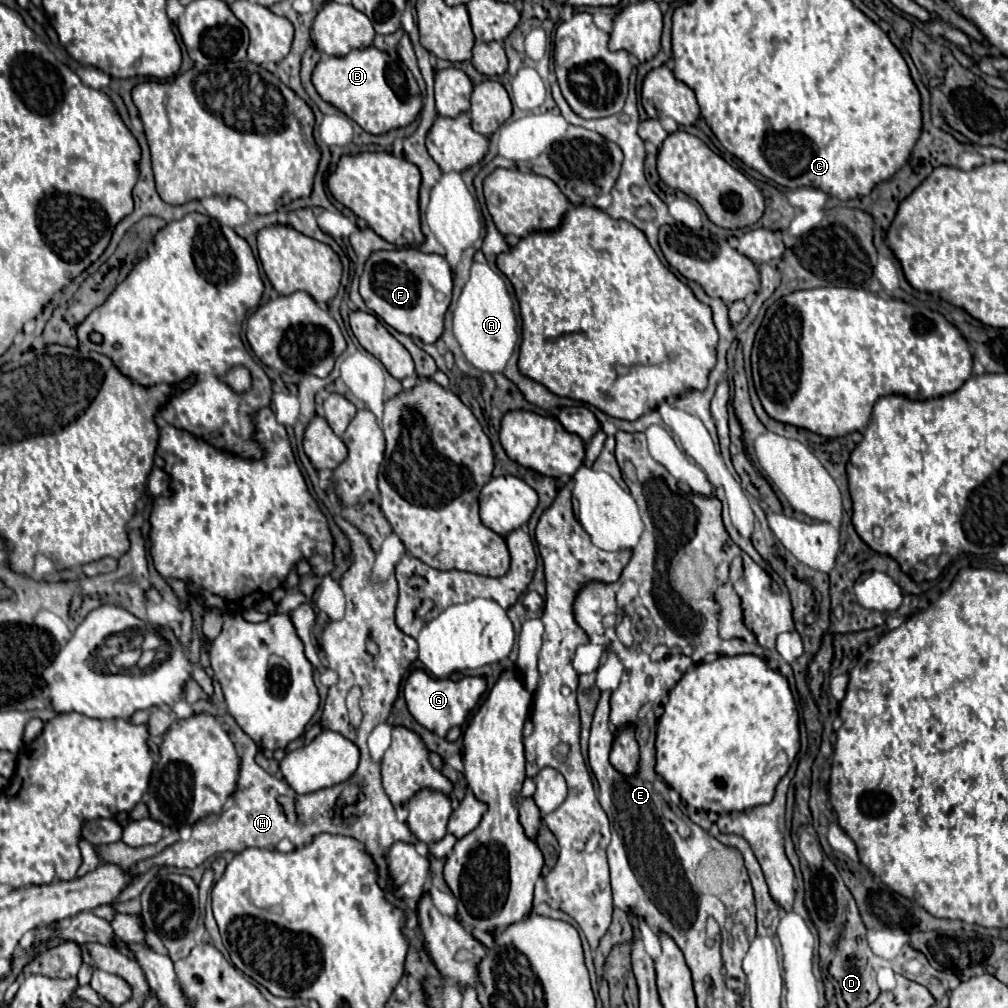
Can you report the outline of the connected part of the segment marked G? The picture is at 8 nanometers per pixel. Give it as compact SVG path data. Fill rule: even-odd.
M414 669L404 685L408 711L422 727L426 727L438 737L446 737L446 733L452 727L462 727L468 715L472 713L472 709L478 705L484 691L486 691L486 679L482 675L452 681L452 679L434 679L424 669Z

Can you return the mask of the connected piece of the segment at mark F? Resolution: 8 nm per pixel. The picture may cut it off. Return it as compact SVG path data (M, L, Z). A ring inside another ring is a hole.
M414 247L392 249L392 251L374 251L360 277L360 295L370 311L374 311L380 319L384 319L396 331L418 337L424 343L434 343L444 331L444 315L448 311L452 299L452 269L442 255L436 253L422 253Z

